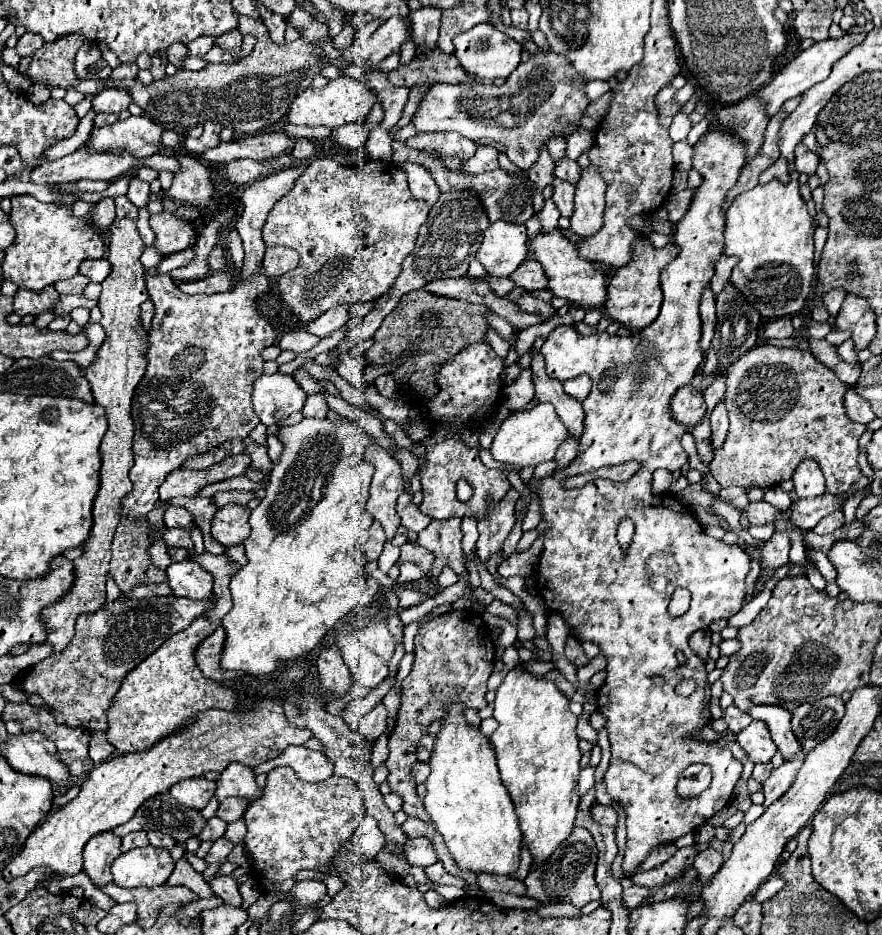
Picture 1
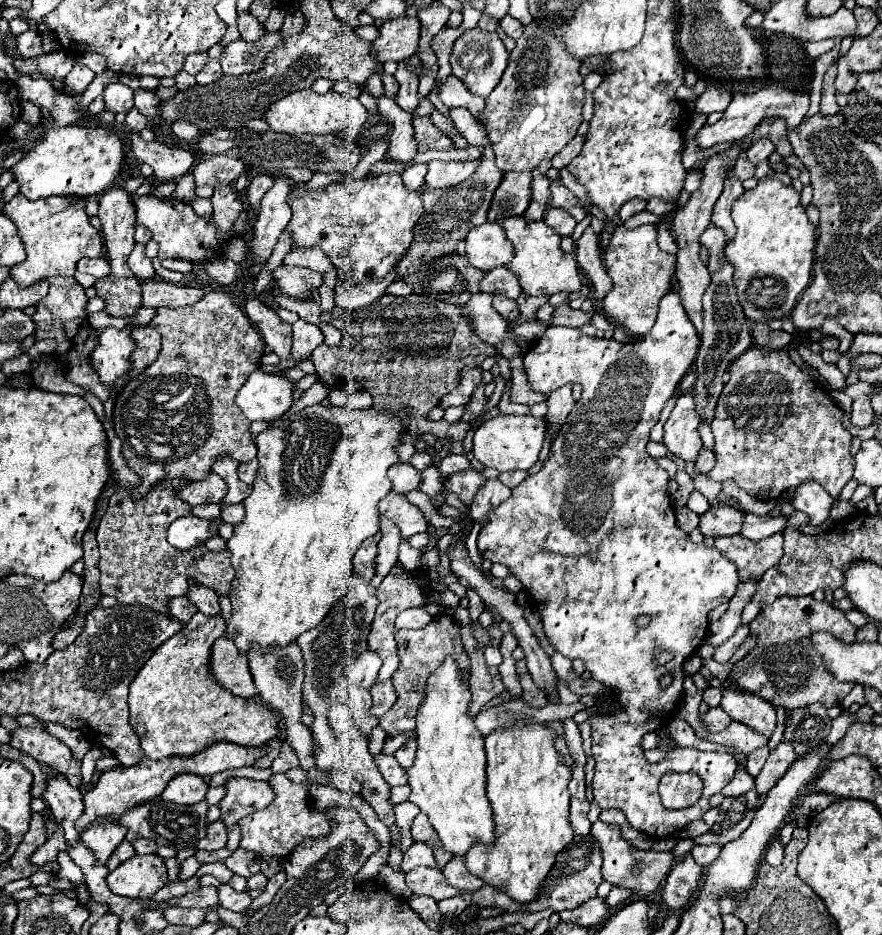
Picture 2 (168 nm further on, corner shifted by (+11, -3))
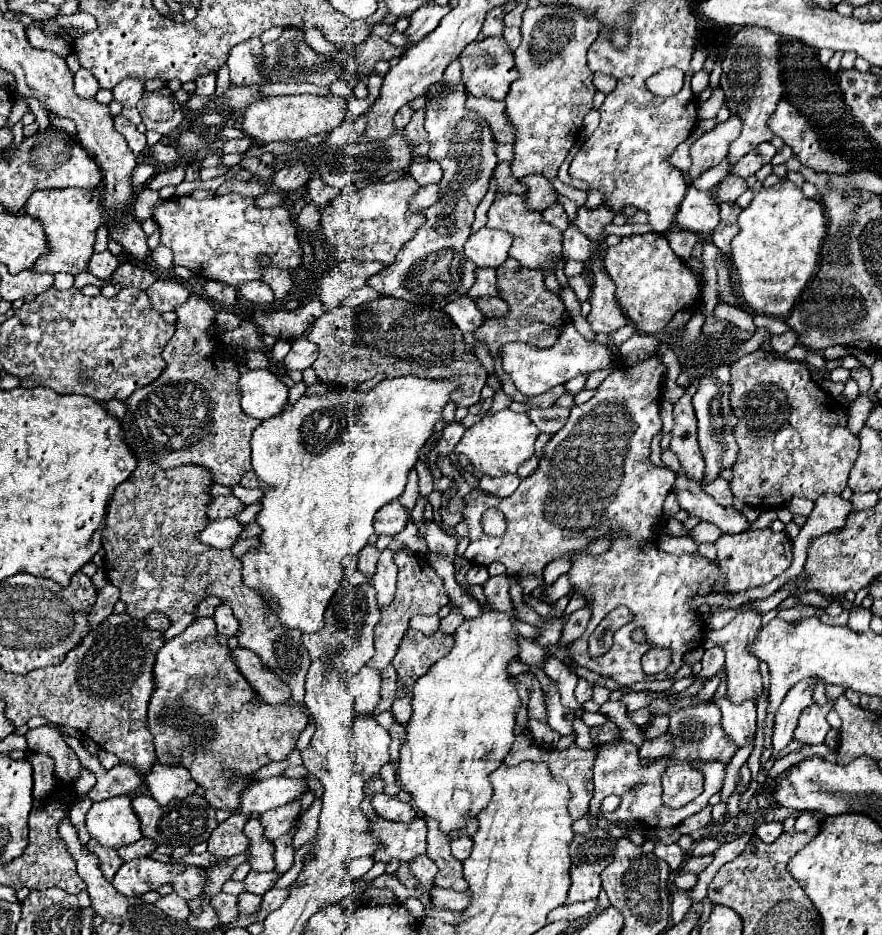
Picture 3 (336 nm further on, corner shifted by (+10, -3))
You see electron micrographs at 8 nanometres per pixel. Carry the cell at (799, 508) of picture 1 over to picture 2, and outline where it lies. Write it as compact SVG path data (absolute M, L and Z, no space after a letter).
M745 515L741 535L751 539L751 541L761 541L761 539L773 535L773 533L783 531L785 525L787 525L787 517L785 515L779 515L779 517L771 517L771 515L765 515L765 517Z

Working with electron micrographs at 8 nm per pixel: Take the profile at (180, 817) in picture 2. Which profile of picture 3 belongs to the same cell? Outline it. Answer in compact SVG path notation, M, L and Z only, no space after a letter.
M198 793L190 795L188 799L178 799L178 801L174 799L172 803L164 805L164 807L148 795L138 795L138 797L132 799L132 807L134 807L134 811L140 819L144 837L154 839L158 845L170 845L170 847L188 845L188 847L194 847L194 845L206 841L210 837L210 833L218 827L216 811Z

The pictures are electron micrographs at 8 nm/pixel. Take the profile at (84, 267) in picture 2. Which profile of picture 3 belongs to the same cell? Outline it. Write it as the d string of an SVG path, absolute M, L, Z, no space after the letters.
M104 251L104 253L98 253L98 255L92 255L90 265L88 265L90 273L96 275L96 277L100 277L100 279L108 279L108 277L114 273L116 267L118 267L118 259L116 259L110 251Z

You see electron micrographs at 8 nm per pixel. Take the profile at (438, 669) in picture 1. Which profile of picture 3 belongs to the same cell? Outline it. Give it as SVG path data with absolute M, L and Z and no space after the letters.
M408 629L406 637L402 639L400 643L400 649L392 661L394 669L398 671L398 691L396 691L396 701L392 705L392 713L396 717L398 723L408 723L410 719L410 699L412 699L412 687L414 683L430 669L432 663L436 663L436 655L448 655L450 649L454 645L454 637L452 635L444 635L440 631L436 631L434 635L424 635L420 631L414 631L414 629Z

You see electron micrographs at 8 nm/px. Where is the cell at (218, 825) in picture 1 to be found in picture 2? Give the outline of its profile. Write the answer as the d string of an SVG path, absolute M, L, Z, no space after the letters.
M215 821L207 825L207 835L197 843L197 847L213 851L225 847L225 843L227 843L227 831L223 827L223 821Z

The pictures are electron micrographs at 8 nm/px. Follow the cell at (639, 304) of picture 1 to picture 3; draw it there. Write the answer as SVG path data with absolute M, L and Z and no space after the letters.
M644 233L644 235L624 237L616 247L608 247L608 253L604 257L604 267L616 285L616 299L618 299L622 311L628 315L628 319L634 323L634 327L640 333L662 333L664 327L668 325L668 321L678 311L692 309L702 299L702 277L696 275L684 259L674 255L674 251L668 245L668 239L660 233Z

